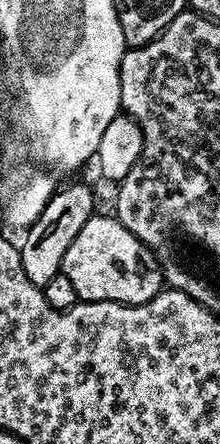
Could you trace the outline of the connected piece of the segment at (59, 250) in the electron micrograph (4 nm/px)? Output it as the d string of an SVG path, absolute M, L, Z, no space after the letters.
M71 184L68 188L60 187L51 195L51 200L41 210L37 222L26 229L27 236L21 243L19 253L21 254L21 266L25 266L25 274L29 274L29 282L44 285L60 272L65 258L65 250L73 246L73 238L81 234L81 226L89 222L89 218L96 215L95 196L87 184Z

